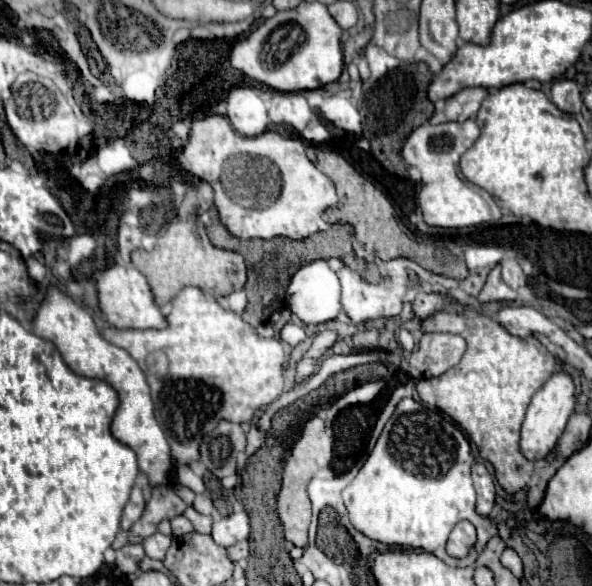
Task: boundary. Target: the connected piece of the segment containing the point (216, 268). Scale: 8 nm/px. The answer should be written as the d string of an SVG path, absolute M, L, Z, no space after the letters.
M194 219L186 221L172 221L164 235L160 235L158 245L152 251L134 251L132 253L132 265L146 275L154 299L158 305L166 305L172 301L172 297L188 285L200 287L202 291L222 297L236 289L242 289L246 285L246 265L242 255L236 251L218 249L210 243L206 235L200 233L200 227Z

